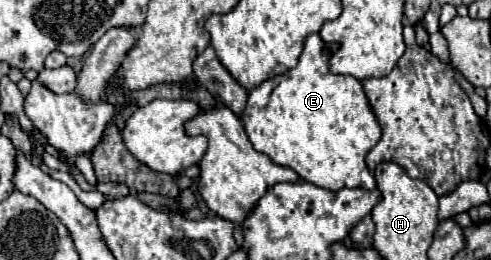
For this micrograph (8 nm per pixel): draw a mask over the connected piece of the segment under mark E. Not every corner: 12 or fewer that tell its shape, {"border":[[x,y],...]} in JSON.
{"border":[[307,36],[249,92],[253,148],[331,192],[375,188],[361,82]]}

